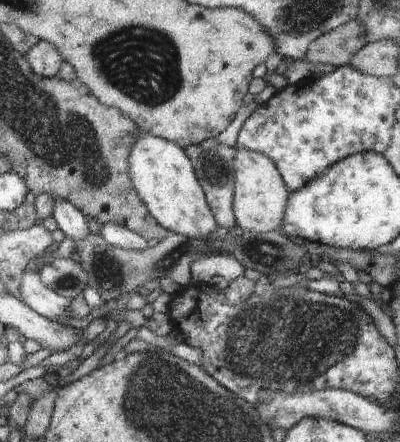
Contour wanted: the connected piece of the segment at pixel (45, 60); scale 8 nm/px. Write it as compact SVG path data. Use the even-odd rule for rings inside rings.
M45 40L29 46L25 59L36 74L46 78L58 75L64 61L56 47Z

